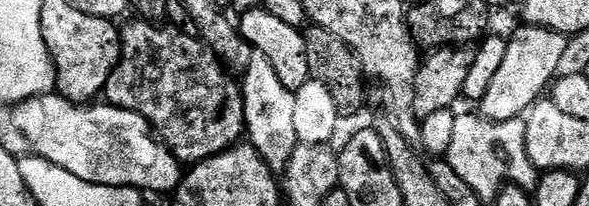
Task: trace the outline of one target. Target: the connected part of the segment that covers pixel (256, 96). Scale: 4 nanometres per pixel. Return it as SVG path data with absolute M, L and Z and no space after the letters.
M252 56L249 67L242 74L241 88L243 91L243 106L245 107L246 140L261 155L261 159L279 175L284 172L293 155L293 151L301 142L297 139L295 129L295 94L277 79L277 71L273 71L273 63L269 59Z

